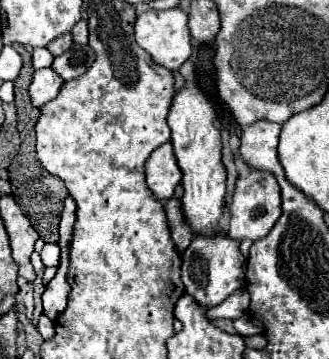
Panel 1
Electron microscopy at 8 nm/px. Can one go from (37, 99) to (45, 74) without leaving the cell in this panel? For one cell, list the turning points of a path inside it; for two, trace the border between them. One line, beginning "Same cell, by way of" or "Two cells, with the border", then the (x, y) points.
Same cell, by way of (43, 87)

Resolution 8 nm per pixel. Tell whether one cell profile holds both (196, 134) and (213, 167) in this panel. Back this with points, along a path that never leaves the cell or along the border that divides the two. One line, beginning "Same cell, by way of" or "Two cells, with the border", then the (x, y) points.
Same cell, by way of (202, 152)

